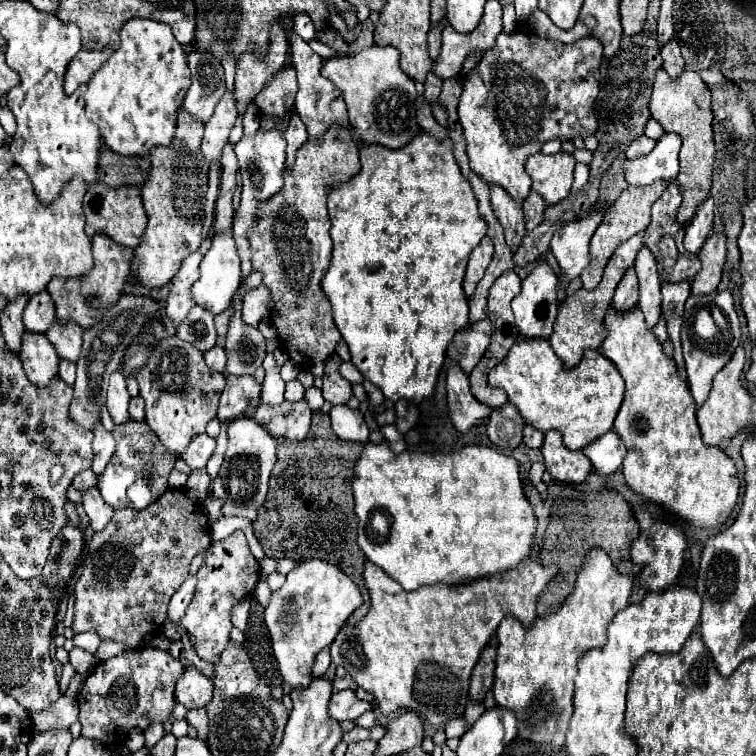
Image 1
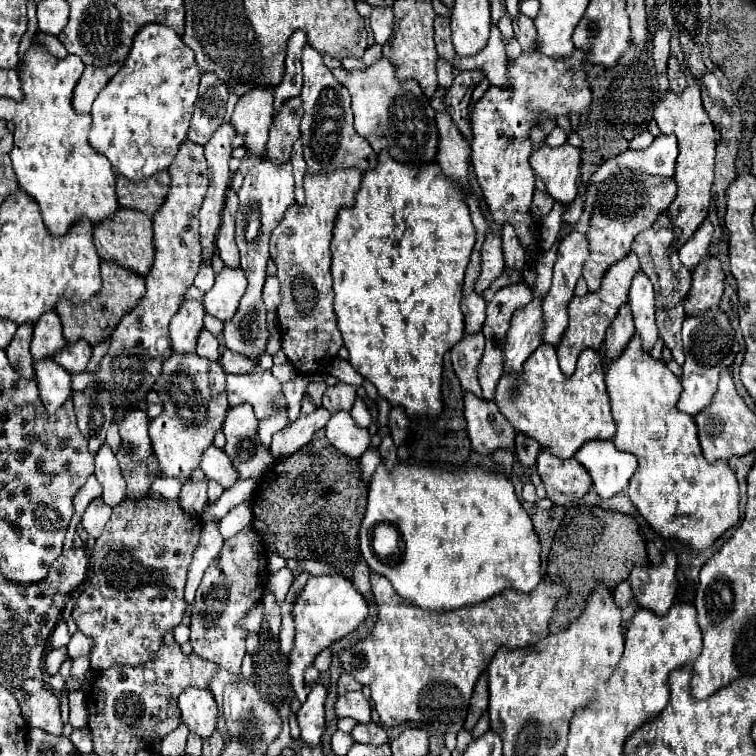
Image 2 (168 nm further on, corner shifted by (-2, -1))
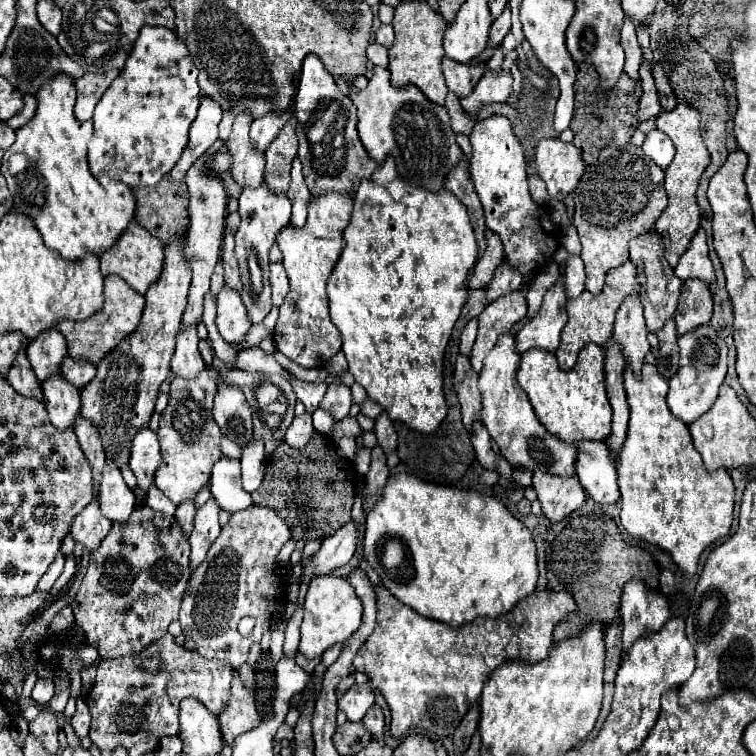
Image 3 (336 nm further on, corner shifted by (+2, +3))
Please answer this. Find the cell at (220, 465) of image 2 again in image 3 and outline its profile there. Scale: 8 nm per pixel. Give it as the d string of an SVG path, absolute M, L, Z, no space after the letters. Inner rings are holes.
M224 457L218 461L212 469L212 479L210 479L210 491L212 497L216 499L218 507L236 513L242 509L248 509L252 505L250 493L242 489L240 481L240 461Z

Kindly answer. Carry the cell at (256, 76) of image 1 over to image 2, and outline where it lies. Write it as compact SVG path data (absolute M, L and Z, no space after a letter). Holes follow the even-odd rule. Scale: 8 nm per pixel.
M254 87L244 93L234 109L232 123L244 135L244 147L254 155L264 155L268 129L274 115L274 87Z

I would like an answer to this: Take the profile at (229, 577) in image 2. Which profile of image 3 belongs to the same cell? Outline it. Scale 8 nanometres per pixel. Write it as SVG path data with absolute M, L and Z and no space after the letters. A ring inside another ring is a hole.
M250 505L230 517L228 525L222 527L220 537L212 543L206 559L192 571L186 587L180 607L180 625L186 637L186 649L208 659L224 659L234 665L234 669L246 663L250 647L262 639L264 623L272 617L274 621L282 617L288 583L276 557L290 537L290 527L270 507ZM246 615L256 619L250 637L242 637L238 633L238 623Z

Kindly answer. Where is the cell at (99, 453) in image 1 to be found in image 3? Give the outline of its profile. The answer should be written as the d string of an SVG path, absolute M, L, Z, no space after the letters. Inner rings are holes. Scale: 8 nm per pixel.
M106 461L104 473L102 473L102 485L98 503L102 509L102 515L114 523L128 523L128 517L132 515L136 507L136 497L124 483L118 467L112 461Z

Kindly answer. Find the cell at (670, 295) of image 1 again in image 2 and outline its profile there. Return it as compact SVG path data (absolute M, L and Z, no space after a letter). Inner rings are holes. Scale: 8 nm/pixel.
M682 301L670 309L656 311L656 323L660 329L660 337L664 339L666 347L672 351L674 361L678 361L680 365L684 363L684 351L682 351L682 339L680 339L680 329L682 329L684 319L686 319L686 311L684 311Z

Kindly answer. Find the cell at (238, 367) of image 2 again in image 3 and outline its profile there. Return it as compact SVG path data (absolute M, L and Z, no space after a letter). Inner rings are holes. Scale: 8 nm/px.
M250 347L250 349L240 351L238 369L250 371L250 373L278 373L278 375L286 377L288 381L292 379L292 375L274 359L274 355L262 351L260 347Z

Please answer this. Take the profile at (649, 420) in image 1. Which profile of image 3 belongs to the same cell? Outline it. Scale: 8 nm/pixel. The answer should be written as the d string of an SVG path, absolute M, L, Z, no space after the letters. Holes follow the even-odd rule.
M644 365L640 381L626 367L624 387L630 405L630 423L618 465L622 527L630 537L668 551L684 577L692 579L700 553L730 531L734 483L726 469L708 473L702 465L688 427L666 405L668 381L658 373L656 365Z

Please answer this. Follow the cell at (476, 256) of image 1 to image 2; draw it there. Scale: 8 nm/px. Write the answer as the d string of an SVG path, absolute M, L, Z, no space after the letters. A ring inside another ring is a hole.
M488 233L486 239L484 239L480 255L482 255L482 269L480 269L480 275L478 275L476 283L474 283L476 293L482 293L504 269L504 255L502 255L500 235Z

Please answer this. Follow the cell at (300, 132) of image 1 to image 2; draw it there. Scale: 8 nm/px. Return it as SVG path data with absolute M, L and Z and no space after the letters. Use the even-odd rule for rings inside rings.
M300 139L292 145L292 155L290 155L292 167L294 167L294 179L296 179L296 201L302 203L304 201L304 189L302 189L302 177L306 173L306 161L302 157L302 143Z

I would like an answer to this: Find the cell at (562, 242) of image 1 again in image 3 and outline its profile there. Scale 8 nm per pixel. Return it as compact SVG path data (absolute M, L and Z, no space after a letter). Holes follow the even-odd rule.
M564 277L548 289L544 295L540 313L528 321L516 333L516 349L518 353L526 353L530 349L544 349L554 353L560 345L560 331L566 325L566 293L564 293Z

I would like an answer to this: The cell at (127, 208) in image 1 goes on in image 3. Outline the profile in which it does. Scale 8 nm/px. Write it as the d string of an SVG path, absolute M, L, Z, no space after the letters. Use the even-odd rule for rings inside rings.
M132 221L130 229L126 233L122 233L122 237L118 239L118 245L114 245L114 249L106 251L100 257L100 269L102 269L104 277L108 277L108 275L114 273L114 275L122 277L140 295L146 295L148 287L158 281L158 277L162 273L162 267L164 267L164 243L160 239L152 237L136 221Z

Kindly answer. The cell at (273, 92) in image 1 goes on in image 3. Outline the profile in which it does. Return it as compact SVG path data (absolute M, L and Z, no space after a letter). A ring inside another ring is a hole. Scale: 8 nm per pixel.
M292 115L288 123L280 129L278 137L266 149L266 167L264 167L264 183L272 193L282 195L290 185L290 169L296 159L298 139L296 139L296 117Z

